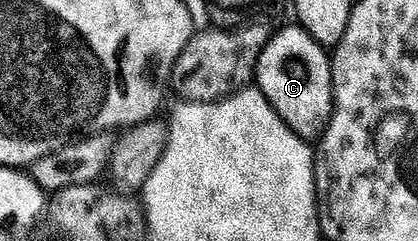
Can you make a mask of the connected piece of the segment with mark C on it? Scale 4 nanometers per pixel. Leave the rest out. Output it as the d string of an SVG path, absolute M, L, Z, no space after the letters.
M299 25L273 34L257 61L255 82L282 121L305 141L316 141L332 118L332 61L329 52Z

